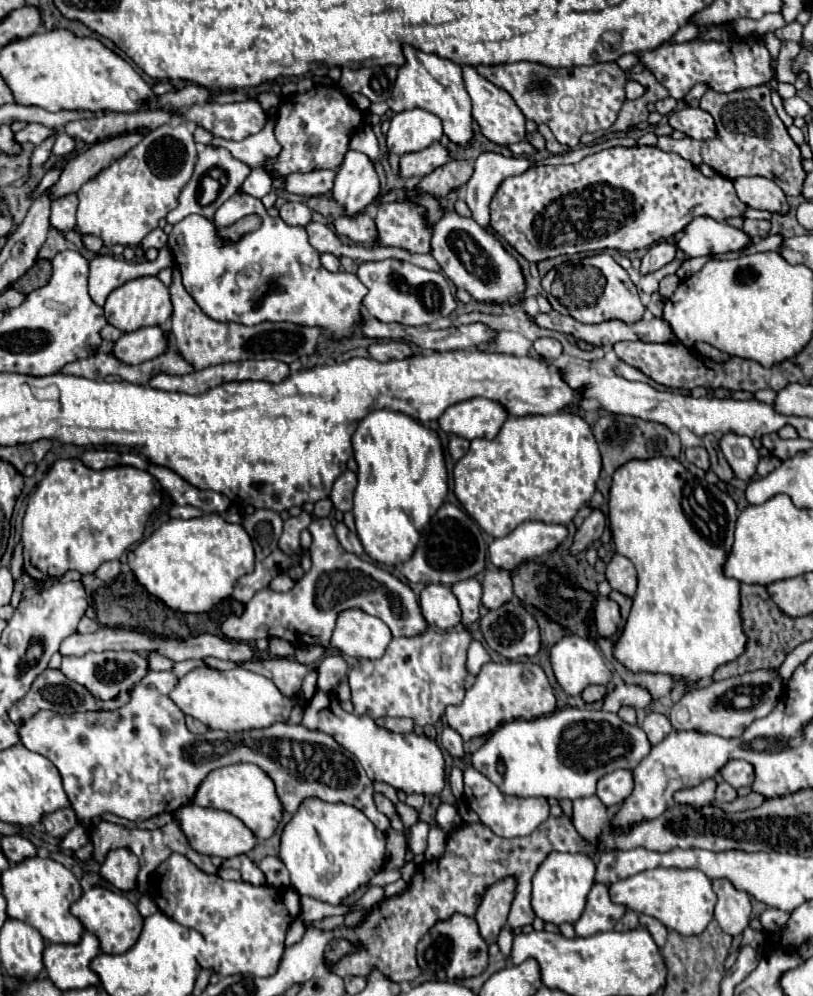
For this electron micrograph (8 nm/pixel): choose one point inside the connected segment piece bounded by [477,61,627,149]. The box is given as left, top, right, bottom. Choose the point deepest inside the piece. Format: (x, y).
(598, 91)

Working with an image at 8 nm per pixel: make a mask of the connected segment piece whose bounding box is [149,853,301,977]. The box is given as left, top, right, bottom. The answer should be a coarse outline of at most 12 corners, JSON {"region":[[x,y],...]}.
{"region":[[179,853],[149,895],[203,935],[221,977],[273,975],[301,911],[291,887],[199,871]]}

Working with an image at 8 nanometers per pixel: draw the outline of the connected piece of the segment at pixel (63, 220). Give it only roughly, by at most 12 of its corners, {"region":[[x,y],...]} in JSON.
{"region":[[77,195],[53,199],[51,225],[57,231],[75,227]]}

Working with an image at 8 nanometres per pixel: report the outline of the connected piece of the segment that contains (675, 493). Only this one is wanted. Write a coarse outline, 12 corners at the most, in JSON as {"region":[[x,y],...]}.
{"region":[[673,457],[609,489],[615,657],[707,687],[743,653],[737,505]]}

